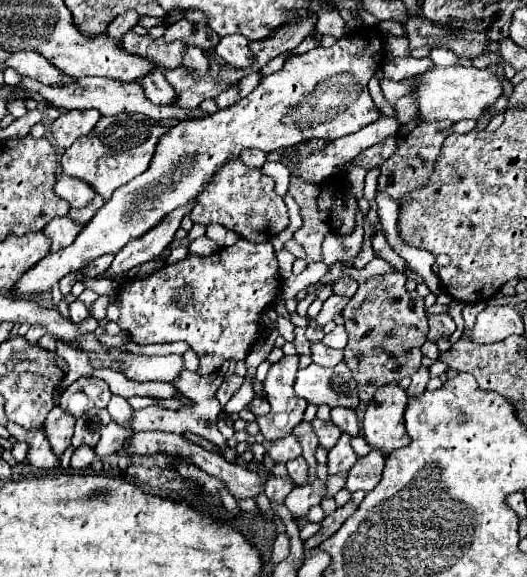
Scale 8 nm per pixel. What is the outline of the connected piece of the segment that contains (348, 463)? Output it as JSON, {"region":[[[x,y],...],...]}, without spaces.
{"region":[[[342,433],[338,443],[328,453],[328,475],[346,473],[352,467],[352,463],[356,463],[356,459],[358,455],[350,447],[350,435]]]}

